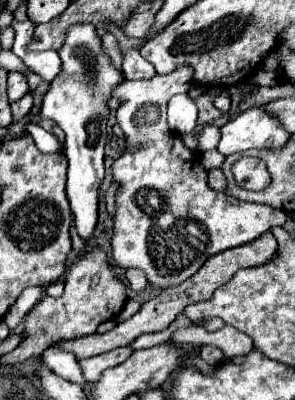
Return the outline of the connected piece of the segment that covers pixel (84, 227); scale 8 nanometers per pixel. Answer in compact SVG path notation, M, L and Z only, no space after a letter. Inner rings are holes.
M72 25L66 43L58 51L58 55L62 59L62 71L50 83L50 89L44 95L40 115L56 121L66 133L64 141L64 155L68 157L66 193L70 209L74 213L76 231L82 237L82 241L88 243L90 239L94 239L94 231L98 225L98 193L104 181L104 145L108 121L106 99L110 97L112 87L122 83L122 75L118 69L110 65L92 25Z

